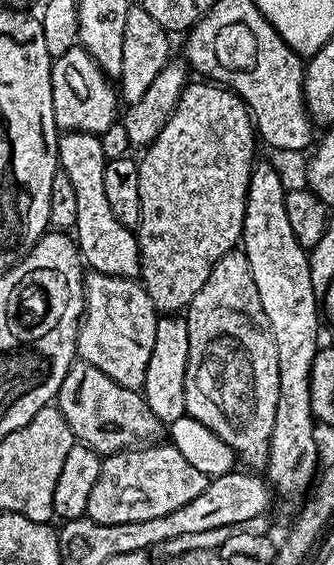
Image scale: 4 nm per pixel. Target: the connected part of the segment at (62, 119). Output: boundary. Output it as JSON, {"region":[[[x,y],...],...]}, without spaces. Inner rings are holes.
{"region":[[[80,45],[63,52],[63,56],[53,58],[51,104],[53,118],[62,131],[78,130],[100,136],[118,121],[117,102],[119,94],[109,75],[101,71],[99,64]]]}

